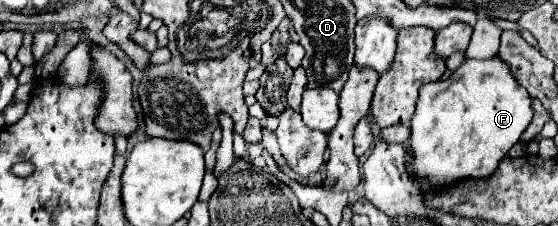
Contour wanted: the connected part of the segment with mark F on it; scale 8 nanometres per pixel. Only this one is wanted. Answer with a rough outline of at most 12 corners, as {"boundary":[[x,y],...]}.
{"boundary":[[498,56],[424,84],[410,170],[424,192],[488,180],[532,120]]}

